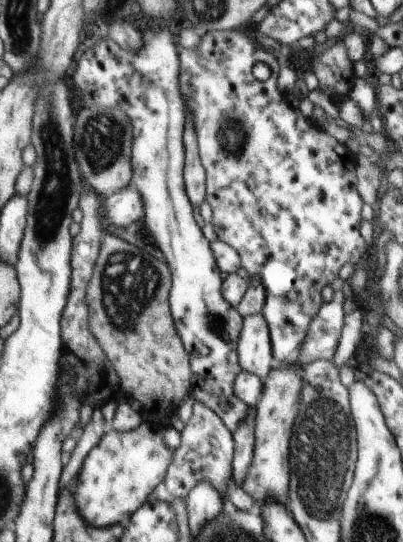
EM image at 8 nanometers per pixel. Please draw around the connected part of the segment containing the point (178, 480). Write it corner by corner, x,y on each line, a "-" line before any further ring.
197,401
193,417
181,432
181,443
176,449
176,458
170,465
164,485
175,498
187,501
192,489
197,484
207,482
220,491
227,500
224,493
227,493
229,481
231,481
231,477
234,477
235,452
234,433
210,407

